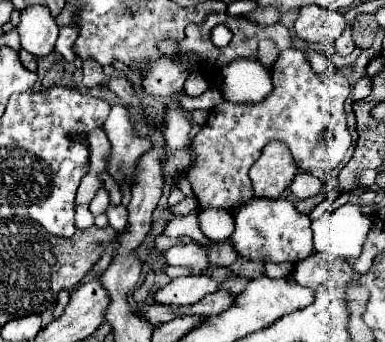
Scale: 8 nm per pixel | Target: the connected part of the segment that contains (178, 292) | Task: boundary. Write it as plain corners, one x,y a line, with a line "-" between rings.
178,276
160,290
156,290
152,294
152,302
166,306
184,306
202,300
214,290
216,284
210,276

